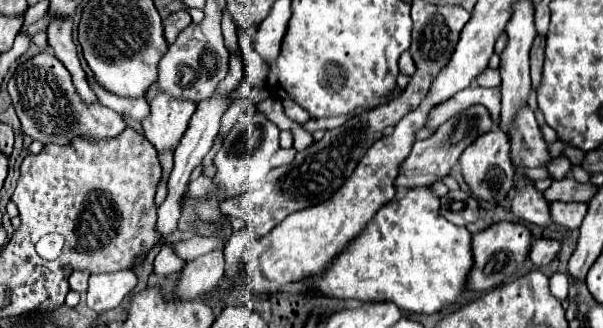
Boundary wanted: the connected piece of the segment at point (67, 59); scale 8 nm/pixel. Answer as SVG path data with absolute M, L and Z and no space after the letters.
M51 17L49 27L47 27L47 37L49 37L49 45L53 47L55 57L69 69L69 73L73 75L73 85L77 89L77 93L81 95L81 99L85 103L95 103L97 97L93 97L93 91L89 89L87 83L87 75L79 63L77 57L77 47L73 43L71 37L71 17Z

